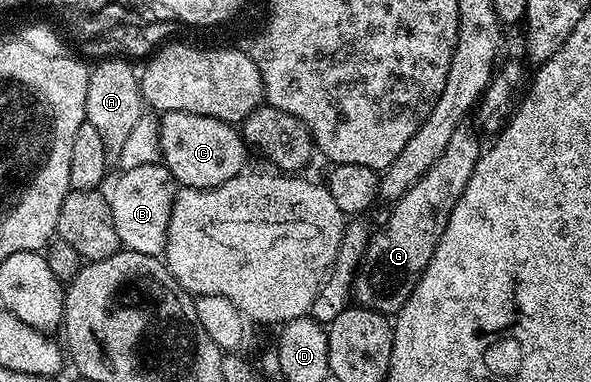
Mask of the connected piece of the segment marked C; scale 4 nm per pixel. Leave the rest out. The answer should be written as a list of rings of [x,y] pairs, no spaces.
[[[163,112],[158,120],[161,163],[182,188],[215,188],[247,167],[247,141],[233,124],[191,112]]]

